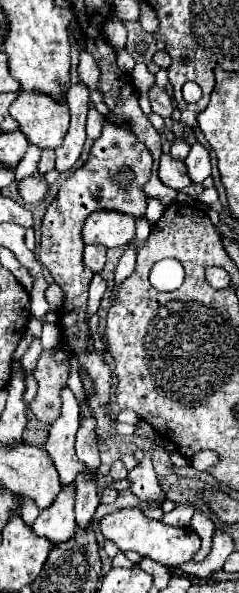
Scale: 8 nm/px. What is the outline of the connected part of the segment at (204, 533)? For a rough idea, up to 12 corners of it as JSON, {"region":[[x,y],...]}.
{"region":[[202,513],[192,517],[192,529],[202,539],[202,547],[192,557],[200,563],[212,549],[214,523],[202,523]]}

